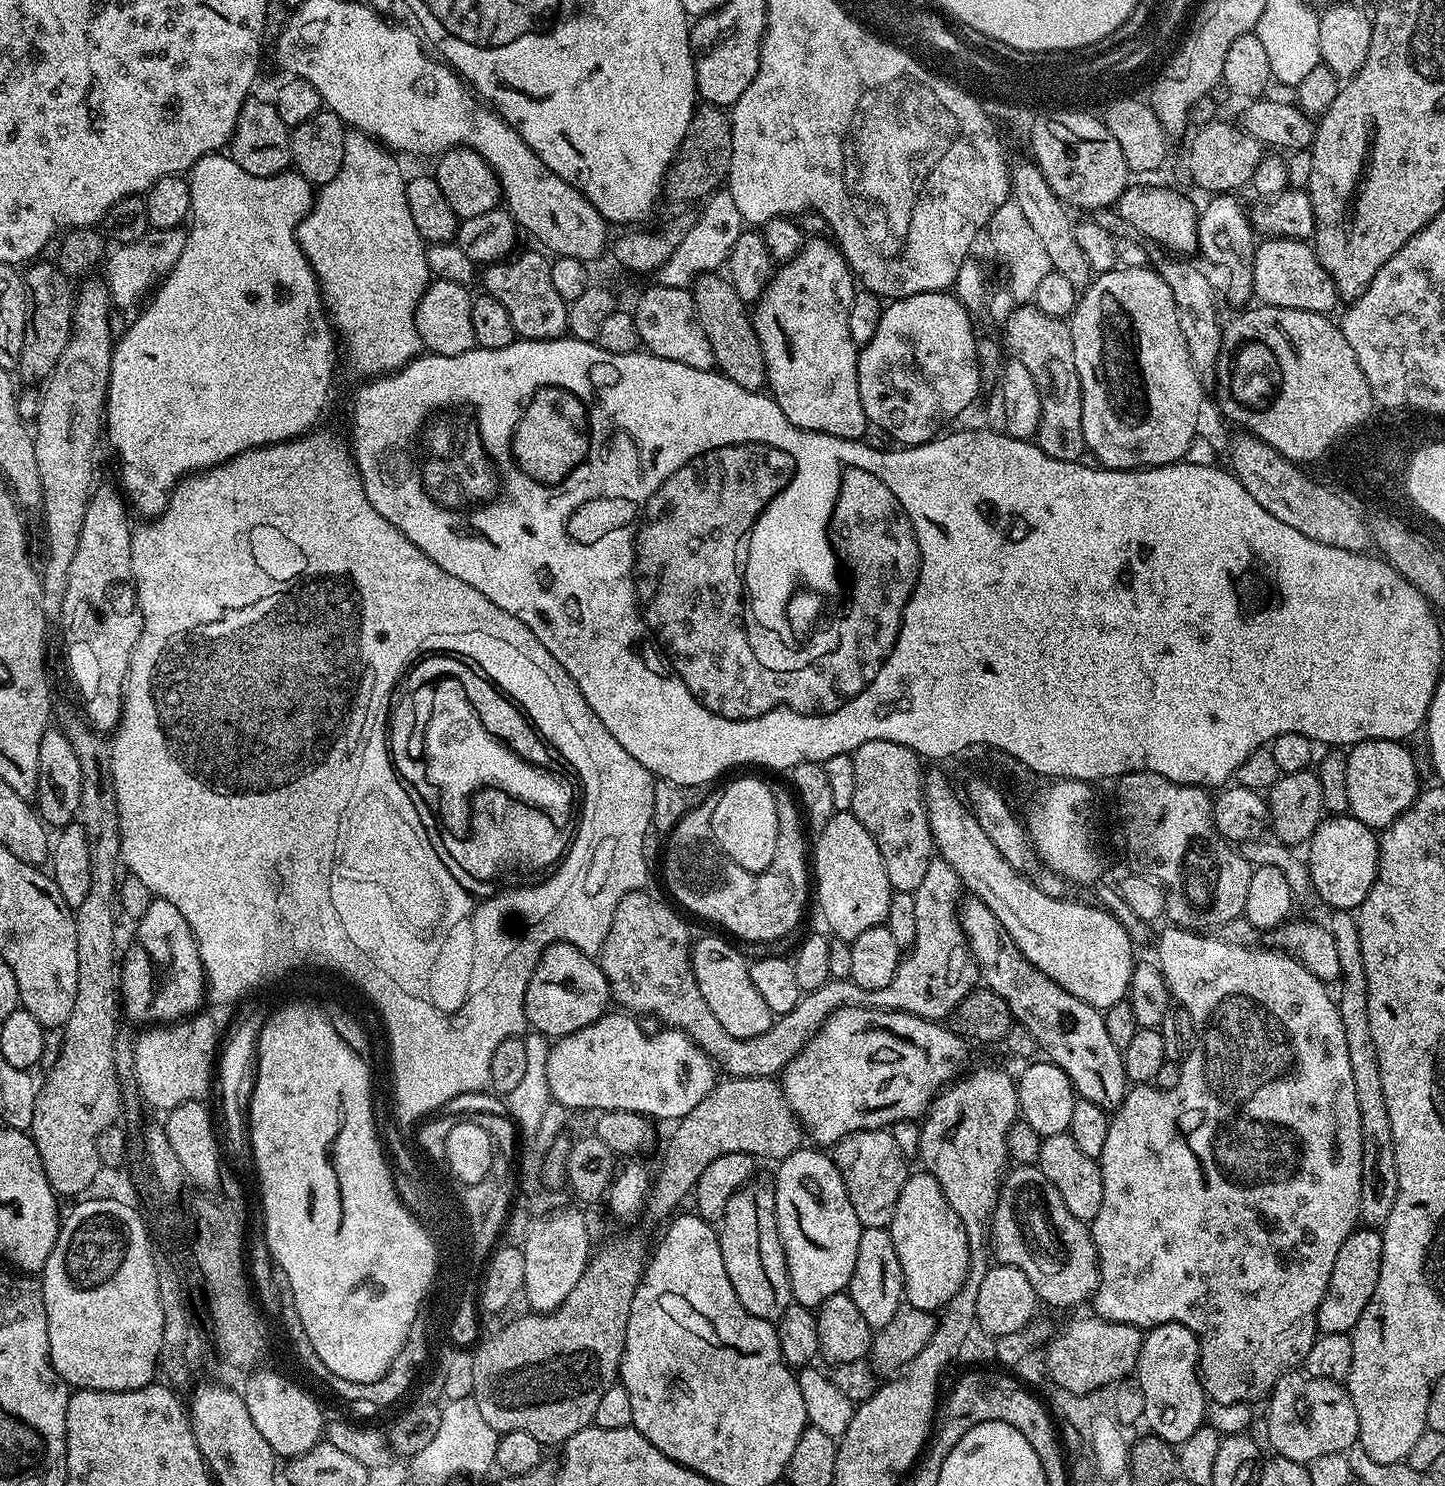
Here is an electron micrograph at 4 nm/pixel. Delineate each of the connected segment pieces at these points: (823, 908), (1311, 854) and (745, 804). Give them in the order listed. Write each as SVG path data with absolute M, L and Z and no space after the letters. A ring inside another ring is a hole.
M851 810L837 811L815 839L814 900L820 903L820 912L828 923L827 931L837 940L851 942L858 934L884 924L894 890L890 878L886 878L886 866L870 830L858 822Z
M1332 814L1320 821L1318 830L1307 841L1307 848L1306 863L1312 879L1312 892L1320 895L1321 902L1329 904L1329 909L1359 909L1376 881L1380 861L1377 833L1350 814Z
M752 776L741 780L732 780L718 795L718 806L712 811L712 839L723 855L729 856L742 870L764 872L770 862L774 862L774 846L778 838L778 814L774 806L774 794L771 787Z

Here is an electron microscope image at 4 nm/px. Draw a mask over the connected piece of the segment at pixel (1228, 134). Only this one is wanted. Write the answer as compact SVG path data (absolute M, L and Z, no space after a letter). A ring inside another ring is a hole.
M1223 118L1210 121L1208 124L1203 125L1198 132L1200 133L1193 138L1192 149L1188 152L1188 172L1192 175L1193 182L1196 183L1202 191L1208 192L1207 194L1232 194L1237 191L1235 188L1240 188L1243 184L1244 187L1251 185L1252 175L1258 170L1260 161L1263 160L1266 155L1265 145L1248 135L1243 127L1236 125L1235 128L1234 125L1227 124Z

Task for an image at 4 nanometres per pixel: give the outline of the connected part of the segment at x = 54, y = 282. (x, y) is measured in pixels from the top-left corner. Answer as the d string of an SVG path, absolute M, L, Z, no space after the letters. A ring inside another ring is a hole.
M32 262L23 269L24 287L30 301L28 321L22 338L18 376L24 380L47 381L72 333L72 311L76 305L73 281L55 263Z

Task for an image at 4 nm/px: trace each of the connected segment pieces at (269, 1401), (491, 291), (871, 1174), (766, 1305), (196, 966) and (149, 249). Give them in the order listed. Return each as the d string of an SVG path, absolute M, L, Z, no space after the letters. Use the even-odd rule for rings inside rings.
M259 1375L249 1386L243 1386L242 1395L246 1410L250 1410L250 1419L258 1426L262 1438L270 1442L273 1452L280 1458L291 1458L306 1454L315 1444L321 1443L326 1432L326 1415L311 1392L303 1392L284 1384L277 1376Z
M535 251L522 253L516 261L505 258L489 263L482 272L483 291L506 306L517 337L526 340L559 340L568 330L568 306L558 290L554 290L549 257L543 251Z
M879 1128L855 1132L837 1142L830 1155L837 1170L842 1174L846 1194L850 1194L850 1206L854 1206L854 1214L858 1214L861 1229L888 1228L894 1218L894 1208L898 1206L898 1194L902 1194L902 1186L910 1175L909 1157L904 1156L902 1150L898 1150L898 1142L894 1142L891 1131Z
M756 1183L745 1184L736 1191L734 1198L730 1198L718 1228L720 1249L726 1262L726 1275L730 1277L730 1286L734 1286L734 1294L738 1294L738 1302L758 1318L779 1322L794 1302L792 1287L776 1225L776 1193L771 1183Z
M153 898L135 928L126 948L128 953L125 956L123 953L118 968L118 1000L123 1015L125 1012L133 1025L148 1026L153 1022L172 1022L199 1013L200 1003L206 1000L200 945L178 906L166 898Z
M183 227L171 228L170 230L152 228L146 234L142 234L142 238L138 238L138 242L113 247L113 252L111 249L107 253L102 264L102 269L104 268L102 279L104 285L108 287L108 297L111 303L116 308L117 306L128 308L144 294L146 296L153 285L167 276L171 268L176 265L182 250L186 250L187 237L187 231Z

